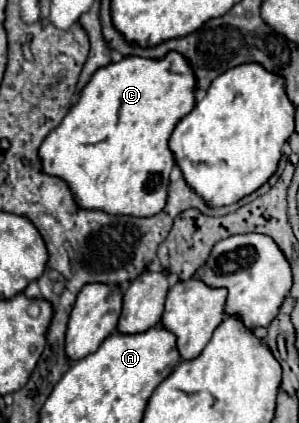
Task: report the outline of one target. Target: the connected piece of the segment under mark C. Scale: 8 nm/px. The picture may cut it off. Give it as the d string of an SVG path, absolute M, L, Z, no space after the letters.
M176 51L160 61L124 57L118 63L98 69L82 89L80 99L66 113L64 121L52 129L40 145L42 171L66 181L80 209L132 217L152 217L160 213L168 197L168 175L174 167L168 139L176 123L192 111L194 87L196 77L192 75L192 67L188 67L188 61Z

